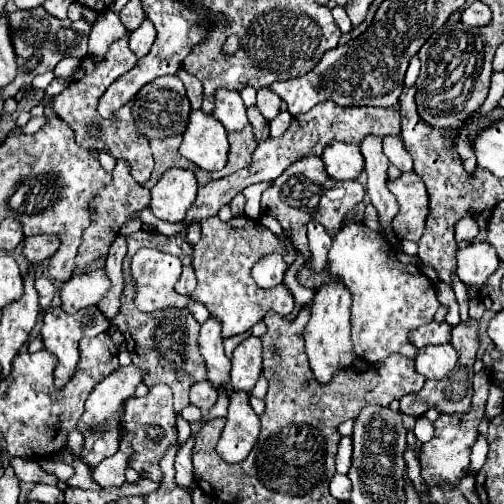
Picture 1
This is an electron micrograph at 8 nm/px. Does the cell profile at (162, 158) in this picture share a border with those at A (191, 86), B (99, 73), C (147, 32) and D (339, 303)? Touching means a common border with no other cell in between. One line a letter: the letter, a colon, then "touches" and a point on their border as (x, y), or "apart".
A: apart
B: touches (153, 156)
C: apart
D: apart

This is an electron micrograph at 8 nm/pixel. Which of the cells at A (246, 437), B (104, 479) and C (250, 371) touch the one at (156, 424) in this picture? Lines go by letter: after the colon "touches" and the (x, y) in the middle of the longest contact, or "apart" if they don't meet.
A: apart
B: touches (131, 443)
C: apart

